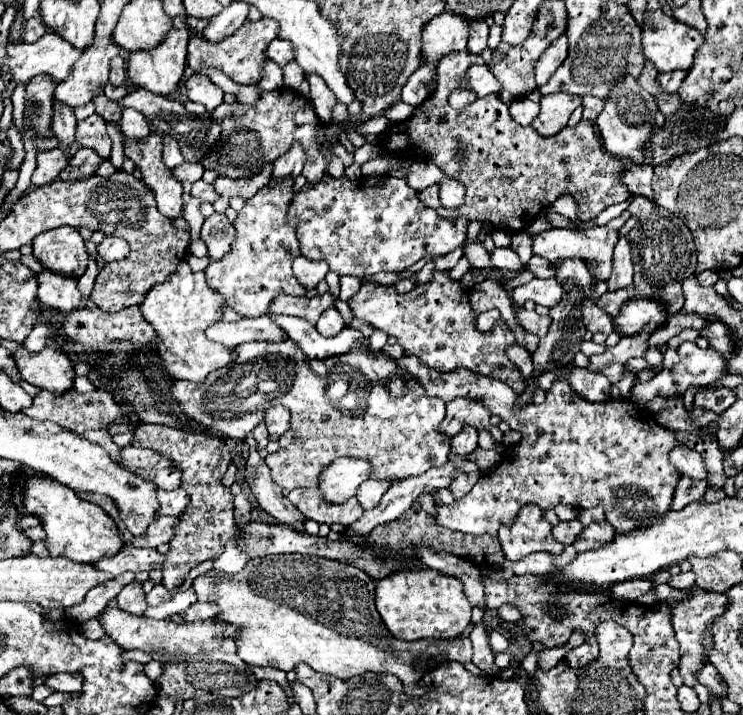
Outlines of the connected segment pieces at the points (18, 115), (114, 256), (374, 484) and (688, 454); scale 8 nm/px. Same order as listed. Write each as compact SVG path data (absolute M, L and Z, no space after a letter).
M18 84L15 88L15 91L11 97L12 104L13 104L13 123L20 133L21 137L24 136L24 129L23 129L23 119L24 119L24 111L25 111L25 85Z
M107 235L99 245L97 245L97 257L103 259L103 263L111 261L121 261L129 253L129 245L123 239L117 239L113 235Z
M367 479L365 483L359 485L359 489L357 489L357 493L355 493L359 505L361 505L363 509L373 509L373 507L377 507L379 501L381 501L381 495L383 495L391 485L393 485L393 483L389 483L389 481L373 481L373 479Z
M677 445L671 453L671 463L679 469L681 475L687 475L691 479L699 479L699 471L705 471L703 467L703 459L697 451L685 447L685 445Z

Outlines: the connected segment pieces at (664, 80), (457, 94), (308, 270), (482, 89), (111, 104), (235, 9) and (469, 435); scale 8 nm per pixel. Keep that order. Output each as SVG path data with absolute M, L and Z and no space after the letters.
M671 71L671 73L659 73L659 83L661 83L661 89L663 91L669 91L669 93L677 93L683 79L685 79L687 71Z
M453 91L453 93L449 95L449 105L451 105L453 109L463 109L463 107L467 107L469 103L473 103L473 95L465 95L465 91Z
M301 255L293 263L293 273L305 289L315 289L317 283L327 275L327 271L329 271L327 263L323 263L323 261L315 263L315 261L309 261Z
M487 65L474 66L472 73L467 73L467 87L475 91L479 97L485 97L489 93L497 93L497 79L489 71Z
M95 95L93 103L95 103L97 115L101 115L106 122L114 122L119 126L123 109L125 109L119 101L111 101L105 95Z
M233 1L229 7L223 7L223 11L209 21L203 35L209 41L221 41L223 37L231 35L233 31L237 31L237 27L243 25L247 13L249 13L249 3Z
M463 427L463 431L457 433L451 443L451 451L459 455L469 455L475 447L477 447L477 429L473 427Z

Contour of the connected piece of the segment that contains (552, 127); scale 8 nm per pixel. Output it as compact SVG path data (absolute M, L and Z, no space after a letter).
M569 93L543 95L539 103L539 115L533 119L531 127L543 137L551 137L567 125L571 113L579 105L581 105L581 97L575 97Z

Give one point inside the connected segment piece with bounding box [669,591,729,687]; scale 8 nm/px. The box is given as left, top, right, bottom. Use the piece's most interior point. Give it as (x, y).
(692, 618)

